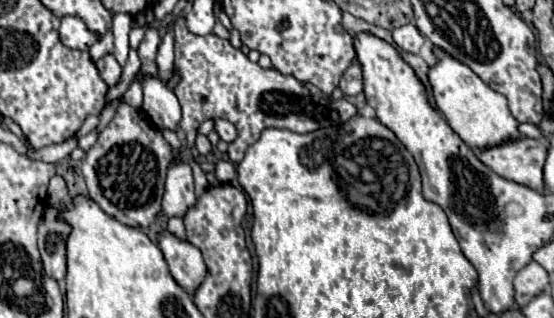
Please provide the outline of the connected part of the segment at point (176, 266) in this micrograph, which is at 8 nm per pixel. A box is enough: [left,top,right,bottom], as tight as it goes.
[158,231,206,295]

